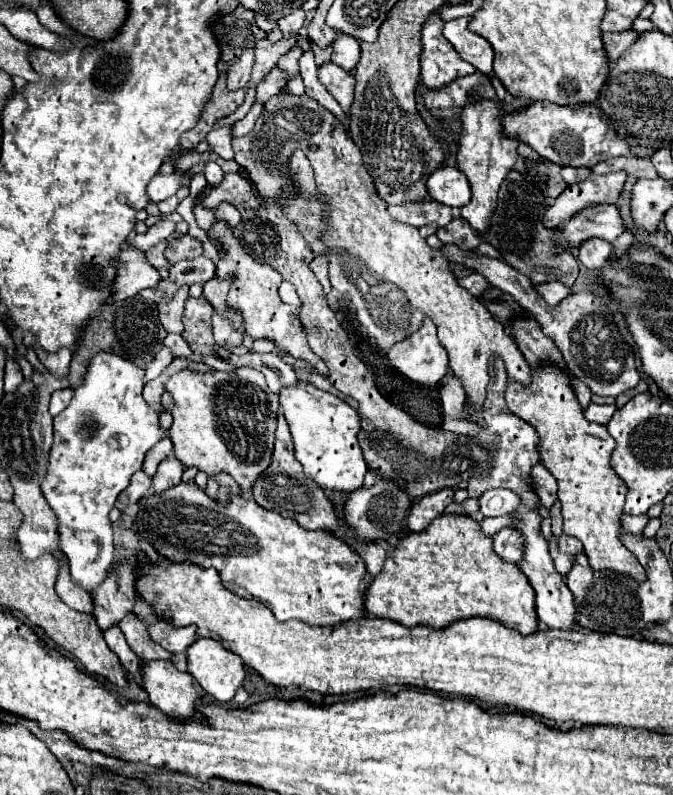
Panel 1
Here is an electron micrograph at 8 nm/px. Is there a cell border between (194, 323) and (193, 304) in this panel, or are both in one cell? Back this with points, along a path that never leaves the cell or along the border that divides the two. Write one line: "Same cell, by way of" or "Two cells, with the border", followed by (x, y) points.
Same cell, by way of (196, 316)

